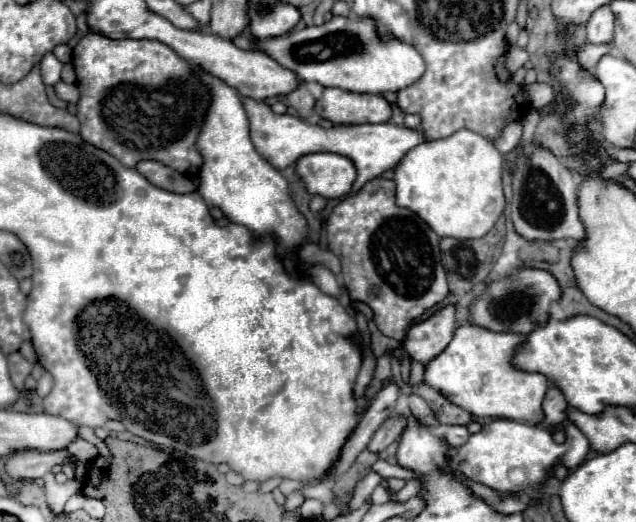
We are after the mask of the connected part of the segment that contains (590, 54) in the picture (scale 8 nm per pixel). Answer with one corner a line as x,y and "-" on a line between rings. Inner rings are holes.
587,43
579,49
577,61
583,63
583,69
589,73
589,71
593,71
593,67
601,59
601,55
607,55
609,51
611,51
611,45
591,45
591,43

